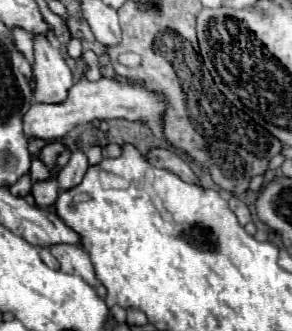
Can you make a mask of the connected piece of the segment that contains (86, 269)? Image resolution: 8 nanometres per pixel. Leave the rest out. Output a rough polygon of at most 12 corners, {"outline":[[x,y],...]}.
{"outline":[[80,243],[48,247],[64,273],[96,285],[94,267]]}

